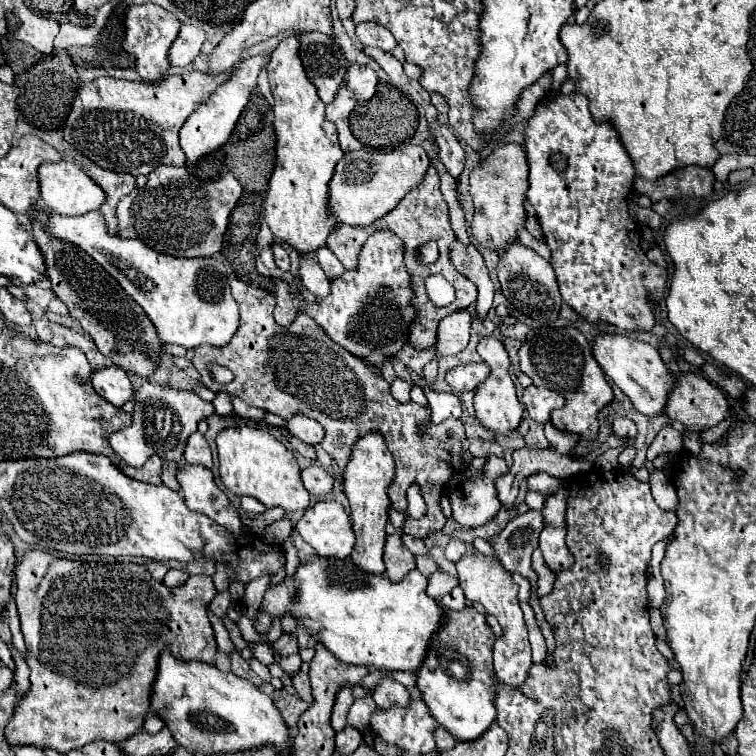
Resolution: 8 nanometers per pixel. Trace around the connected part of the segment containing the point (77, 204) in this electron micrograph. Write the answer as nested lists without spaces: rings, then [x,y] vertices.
[[[61,160],[57,164],[49,164],[49,162],[41,164],[39,182],[41,182],[41,198],[43,198],[45,206],[55,212],[61,212],[65,216],[83,216],[87,212],[99,210],[107,198],[103,188],[99,188],[99,184],[95,184],[77,164],[65,162],[65,160]]]

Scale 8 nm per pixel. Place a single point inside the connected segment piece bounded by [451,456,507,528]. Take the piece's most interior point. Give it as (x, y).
(475, 503)

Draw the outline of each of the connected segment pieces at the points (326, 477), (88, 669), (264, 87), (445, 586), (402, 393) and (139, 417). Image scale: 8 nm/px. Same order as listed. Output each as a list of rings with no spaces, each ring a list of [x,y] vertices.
[[[309,466],[301,470],[301,480],[313,498],[325,498],[333,488],[333,476],[321,466]]]
[[[25,550],[21,556],[21,562],[15,568],[15,602],[19,608],[19,618],[21,631],[23,633],[27,651],[26,662],[31,668],[31,688],[29,692],[17,700],[15,704],[15,714],[11,722],[5,728],[5,740],[9,746],[37,746],[37,748],[51,748],[57,752],[67,754],[69,750],[77,750],[87,742],[93,740],[109,740],[109,742],[125,742],[129,736],[133,736],[145,722],[145,716],[149,712],[149,698],[151,698],[151,688],[157,676],[157,660],[163,650],[171,650],[171,654],[179,660],[201,660],[207,664],[213,664],[215,654],[217,654],[217,644],[213,636],[213,628],[207,618],[207,604],[209,598],[205,596],[205,590],[201,584],[187,580],[183,586],[177,588],[167,588],[163,582],[157,582],[151,578],[151,574],[145,570],[143,564],[135,562],[115,562],[115,564],[101,564],[101,562],[83,562],[83,560],[67,560],[67,558],[57,558],[51,556],[43,550]]]
[[[265,68],[259,72],[257,90],[267,98],[267,102],[273,102],[273,96],[271,96],[271,90],[269,90],[269,80],[267,80],[267,70],[265,70]]]
[[[433,572],[429,576],[429,586],[427,586],[427,594],[433,598],[441,598],[445,592],[451,592],[451,588],[457,584],[457,578],[445,572]]]
[[[395,378],[395,382],[391,384],[391,394],[393,394],[393,398],[397,400],[397,402],[401,402],[401,404],[405,404],[405,402],[409,402],[409,390],[411,390],[411,382],[405,382],[405,380],[401,380],[401,378]]]
[[[141,380],[137,384],[133,402],[135,402],[133,424],[125,430],[113,432],[109,436],[109,442],[111,448],[121,456],[121,460],[135,468],[141,468],[145,460],[153,454],[159,454],[163,460],[179,462],[183,458],[183,450],[187,446],[189,436],[197,432],[199,420],[215,414],[213,404],[201,400],[197,394],[181,392],[177,388],[163,388],[149,380]]]

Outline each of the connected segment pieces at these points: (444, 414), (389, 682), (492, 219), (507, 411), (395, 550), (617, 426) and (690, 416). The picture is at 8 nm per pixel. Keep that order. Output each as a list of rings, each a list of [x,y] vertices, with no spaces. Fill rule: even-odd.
[[[408,369],[414,384],[417,384],[425,392],[429,408],[431,408],[431,422],[439,424],[445,418],[461,418],[461,400],[453,392],[433,392],[423,383],[422,379],[412,370]]]
[[[383,676],[377,686],[373,688],[373,700],[379,708],[391,708],[391,706],[407,706],[409,692],[403,684],[393,680],[391,676]]]
[[[509,142],[503,144],[499,148],[495,148],[469,176],[469,194],[473,198],[473,206],[475,206],[475,214],[473,214],[473,222],[471,222],[471,234],[477,238],[477,242],[483,248],[489,248],[493,252],[497,252],[499,256],[505,252],[505,248],[517,240],[517,232],[521,228],[525,228],[525,220],[527,220],[527,212],[525,212],[525,192],[527,192],[527,154],[523,152],[523,144],[517,142]]]
[[[485,336],[485,338],[479,340],[477,352],[485,360],[485,364],[491,366],[491,376],[475,392],[475,398],[473,398],[475,418],[479,420],[479,424],[483,428],[487,428],[491,432],[497,432],[497,434],[515,432],[517,426],[523,420],[523,404],[517,400],[515,384],[513,384],[513,380],[509,376],[509,356],[507,356],[507,350],[505,350],[501,340],[497,340],[493,336]]]
[[[399,534],[387,536],[383,560],[385,560],[385,568],[387,568],[385,576],[391,582],[403,580],[403,576],[415,568],[415,556],[405,548],[405,544],[401,542]]]
[[[625,416],[615,418],[615,422],[613,422],[613,434],[615,436],[619,436],[619,438],[633,438],[635,432],[637,432],[637,428],[635,428],[635,422],[631,418],[625,418]]]
[[[683,374],[677,378],[673,392],[669,392],[669,402],[665,412],[671,420],[683,424],[689,432],[695,432],[695,434],[701,434],[703,430],[717,426],[719,422],[731,416],[731,408],[725,394],[717,386],[713,386],[709,380],[695,374]]]

